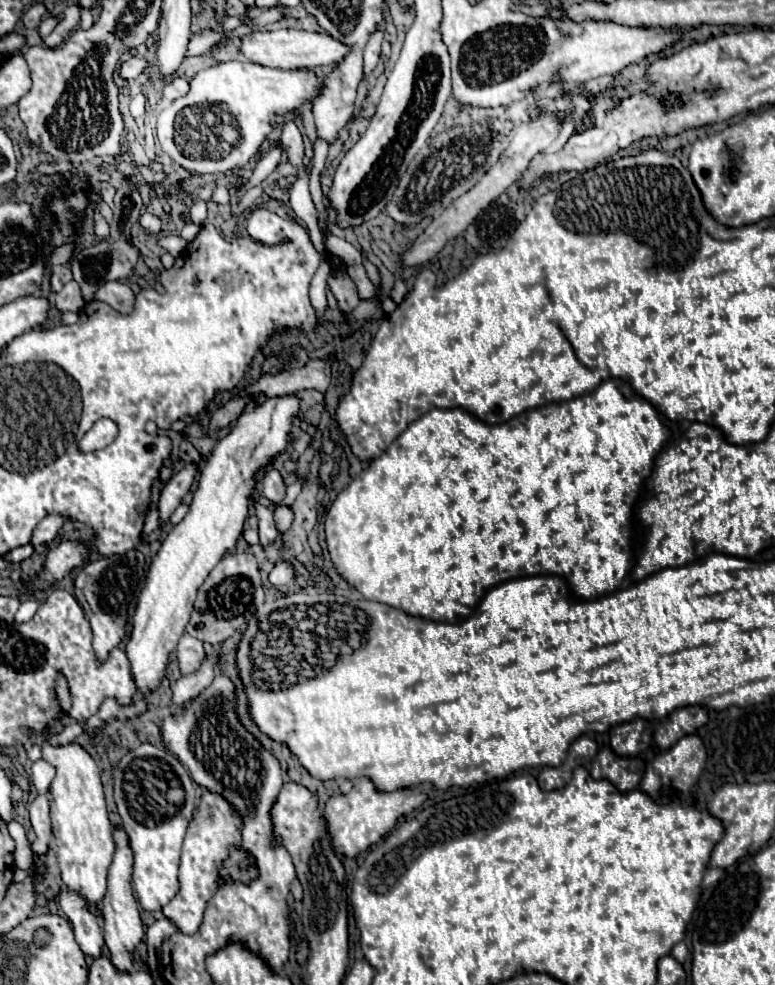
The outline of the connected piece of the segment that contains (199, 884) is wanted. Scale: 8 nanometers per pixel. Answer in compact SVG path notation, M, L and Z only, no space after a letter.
M205 789L197 807L197 813L193 815L185 843L183 843L183 853L181 853L181 863L179 863L179 883L181 889L179 893L169 901L169 905L163 907L163 915L185 935L193 935L197 927L201 925L205 907L209 899L217 893L219 885L219 869L225 859L229 859L229 851L233 847L241 847L241 827L243 821L237 813L237 809L221 795L215 791Z

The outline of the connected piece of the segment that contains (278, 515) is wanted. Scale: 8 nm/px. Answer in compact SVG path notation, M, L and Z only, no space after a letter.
M277 507L275 511L275 521L277 521L277 529L283 533L291 527L291 521L293 521L293 511L289 507Z

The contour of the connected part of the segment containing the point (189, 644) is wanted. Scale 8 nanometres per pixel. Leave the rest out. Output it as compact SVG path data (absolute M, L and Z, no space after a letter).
M184 634L177 645L177 659L179 659L179 669L183 675L195 673L205 659L203 642Z

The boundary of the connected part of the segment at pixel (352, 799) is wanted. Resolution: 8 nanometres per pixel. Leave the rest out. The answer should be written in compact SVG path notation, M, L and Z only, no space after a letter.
M357 779L349 795L335 795L325 803L323 819L331 837L331 847L337 851L339 857L357 857L359 853L381 841L395 827L401 815L417 809L425 799L425 795L413 795L409 789L379 793L369 779Z

